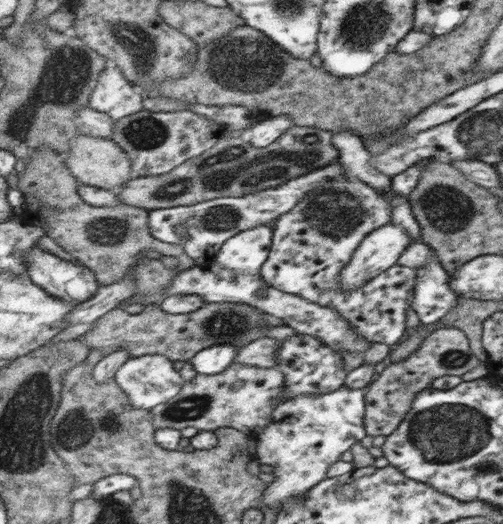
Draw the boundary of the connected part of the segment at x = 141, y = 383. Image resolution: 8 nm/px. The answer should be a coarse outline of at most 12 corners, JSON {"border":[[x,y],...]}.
{"border":[[126,359],[113,380],[132,409],[166,403],[184,386],[176,360]]}

